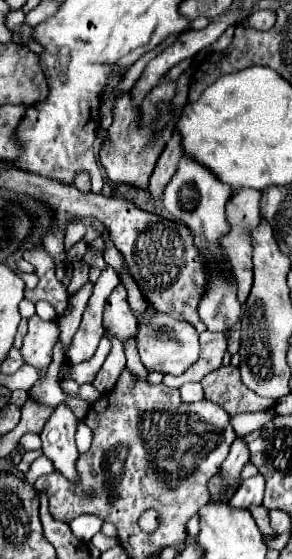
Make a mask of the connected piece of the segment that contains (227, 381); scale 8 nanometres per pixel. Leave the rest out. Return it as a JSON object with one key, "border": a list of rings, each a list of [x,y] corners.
{"border":[[[220,367],[212,373],[208,373],[202,379],[204,395],[208,401],[224,407],[228,415],[238,415],[238,413],[256,413],[264,409],[276,407],[274,399],[260,397],[252,389],[248,389],[240,381],[240,371],[238,367]]]}

